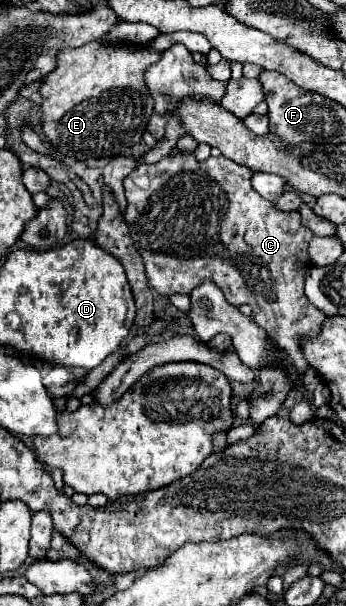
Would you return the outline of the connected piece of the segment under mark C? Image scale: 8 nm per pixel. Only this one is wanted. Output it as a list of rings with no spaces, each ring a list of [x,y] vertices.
[[[175,149],[171,155],[163,157],[161,161],[157,161],[157,163],[153,163],[153,165],[139,165],[133,173],[129,173],[129,175],[125,177],[123,187],[125,187],[125,195],[127,195],[127,203],[129,203],[129,205],[127,205],[127,211],[125,211],[125,221],[127,221],[127,227],[129,227],[129,231],[131,231],[131,239],[133,239],[133,243],[135,243],[135,249],[137,249],[139,255],[143,257],[145,273],[147,273],[147,279],[149,279],[149,287],[151,287],[153,291],[157,291],[159,295],[171,297],[171,295],[175,295],[175,293],[189,293],[189,291],[193,291],[201,281],[211,279],[211,281],[223,291],[225,299],[227,299],[229,303],[233,303],[235,307],[239,307],[239,305],[243,305],[243,303],[251,305],[251,309],[253,309],[253,315],[251,315],[253,321],[255,321],[261,329],[265,329],[267,335],[271,335],[271,339],[275,341],[277,347],[281,347],[281,349],[287,353],[289,361],[299,369],[299,373],[305,373],[307,361],[305,361],[305,357],[303,357],[303,353],[301,353],[301,349],[299,349],[299,341],[301,341],[303,337],[311,337],[311,335],[315,337],[315,335],[319,333],[319,329],[321,329],[325,317],[327,317],[323,311],[319,311],[315,305],[311,305],[311,301],[309,301],[309,299],[305,297],[305,293],[303,293],[303,279],[305,279],[305,273],[307,273],[307,269],[313,265],[311,259],[309,259],[309,253],[307,253],[307,247],[309,247],[309,241],[313,239],[313,233],[307,231],[307,227],[303,227],[303,223],[301,223],[301,219],[299,219],[299,211],[279,211],[279,209],[275,209],[273,203],[265,201],[259,193],[255,193],[253,187],[251,187],[251,175],[255,175],[255,173],[253,173],[249,167],[243,167],[243,165],[239,165],[239,163],[235,163],[235,161],[231,161],[231,159],[227,159],[227,157],[223,157],[223,155],[219,155],[219,157],[209,157],[207,161],[197,161],[193,153],[177,151],[177,149]]]

